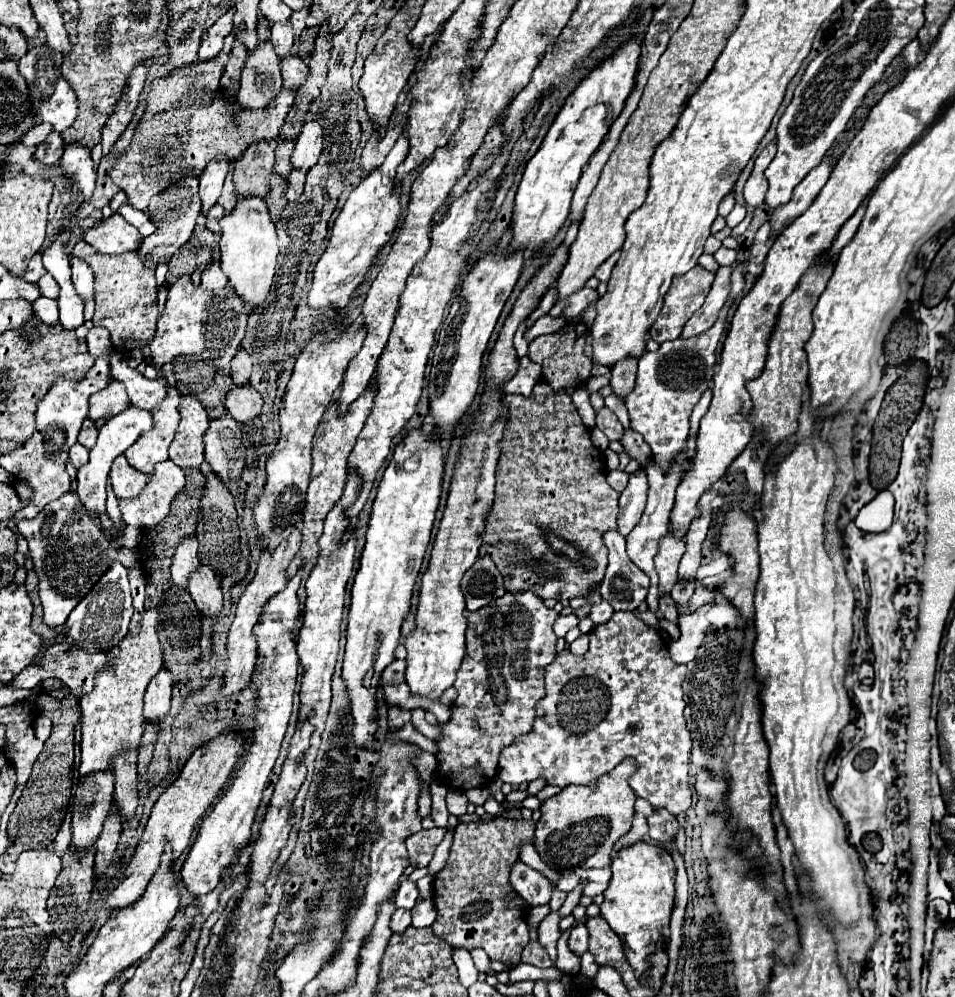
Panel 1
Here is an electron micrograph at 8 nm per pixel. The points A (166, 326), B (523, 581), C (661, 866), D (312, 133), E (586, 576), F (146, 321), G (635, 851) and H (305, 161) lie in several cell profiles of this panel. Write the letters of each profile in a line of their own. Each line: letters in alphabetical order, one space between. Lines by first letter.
A
B E
C G
D H
F

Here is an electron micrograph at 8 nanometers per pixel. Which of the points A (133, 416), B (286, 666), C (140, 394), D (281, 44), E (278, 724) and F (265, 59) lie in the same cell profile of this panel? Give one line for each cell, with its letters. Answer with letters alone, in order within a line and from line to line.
A
B E
C
D
F

